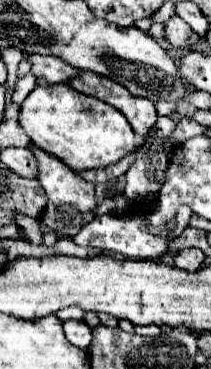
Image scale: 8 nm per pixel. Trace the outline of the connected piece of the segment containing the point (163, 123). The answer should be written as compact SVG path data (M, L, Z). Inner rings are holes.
M159 116L157 126L155 126L155 134L161 136L169 136L175 130L175 120L171 116Z

